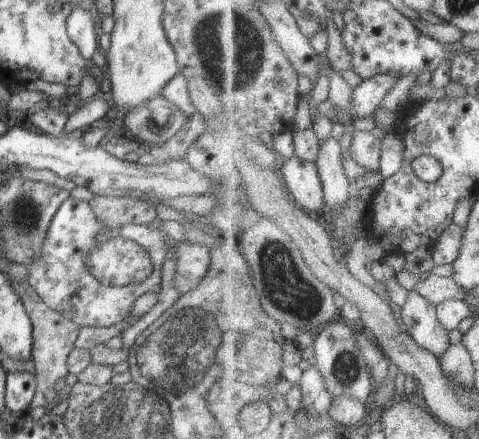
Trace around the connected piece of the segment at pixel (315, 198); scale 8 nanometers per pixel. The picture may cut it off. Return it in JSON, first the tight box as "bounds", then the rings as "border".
{"bounds":[280,156,326,213],"border":[[[295,156],[287,159],[280,174],[299,206],[309,213],[326,212],[326,189],[316,162],[306,162]]]}

